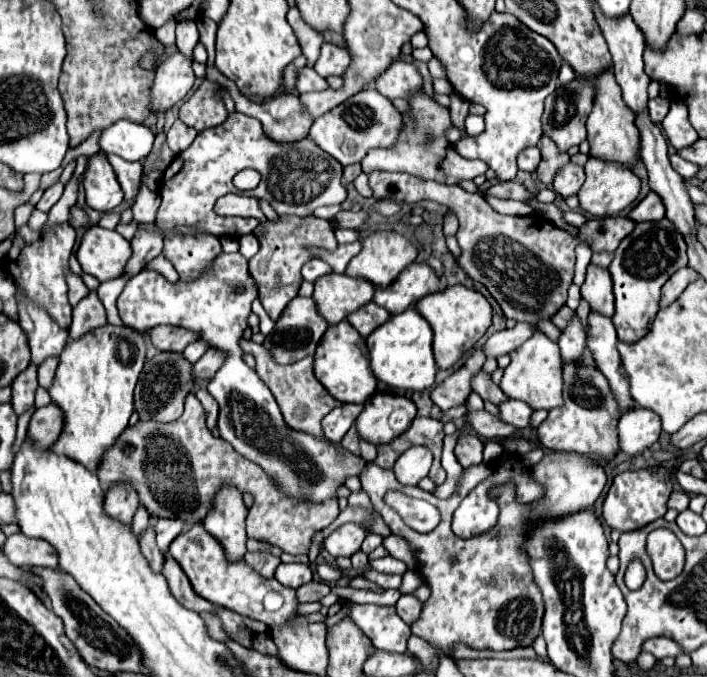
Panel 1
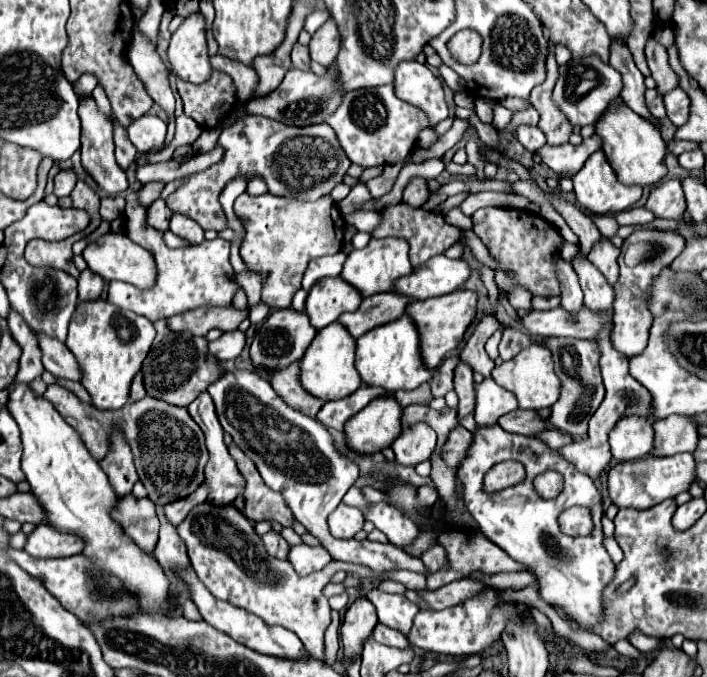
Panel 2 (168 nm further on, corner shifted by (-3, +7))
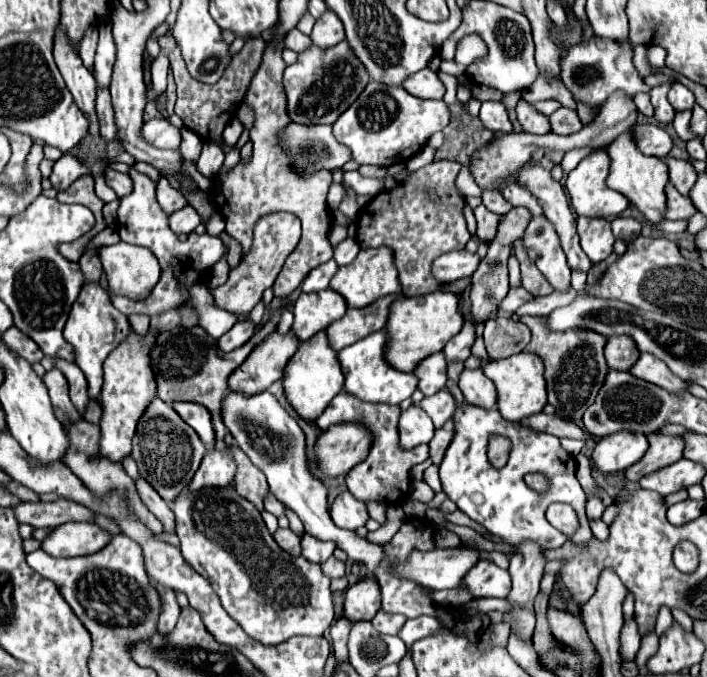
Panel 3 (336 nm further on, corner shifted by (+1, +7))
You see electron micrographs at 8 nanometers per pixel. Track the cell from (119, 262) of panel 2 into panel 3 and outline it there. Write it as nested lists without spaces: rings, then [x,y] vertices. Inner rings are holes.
[[[120,241],[116,245],[100,247],[98,257],[110,289],[128,299],[148,297],[160,277],[160,265],[146,247]]]

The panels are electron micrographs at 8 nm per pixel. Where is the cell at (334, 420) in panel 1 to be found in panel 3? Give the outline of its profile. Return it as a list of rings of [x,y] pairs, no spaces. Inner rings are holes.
[[[342,391],[336,399],[332,399],[332,403],[324,409],[324,413],[314,421],[322,431],[326,431],[328,427],[332,427],[334,423],[344,423],[344,421],[362,421],[364,425],[368,425],[374,433],[374,447],[370,449],[368,461],[362,461],[360,465],[356,465],[348,477],[346,477],[346,485],[348,491],[360,499],[360,501],[378,501],[378,503],[402,503],[400,499],[408,499],[408,487],[410,487],[410,479],[408,479],[408,469],[416,463],[422,463],[428,459],[428,445],[420,445],[416,449],[404,451],[398,445],[398,417],[400,417],[400,407],[392,407],[392,405],[384,405],[384,403],[368,403],[368,401],[358,401],[358,397]]]

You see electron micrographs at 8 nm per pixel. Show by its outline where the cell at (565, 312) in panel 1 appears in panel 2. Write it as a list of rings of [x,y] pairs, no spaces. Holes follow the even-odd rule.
[[[532,297],[532,309],[554,309],[560,305],[560,297]]]

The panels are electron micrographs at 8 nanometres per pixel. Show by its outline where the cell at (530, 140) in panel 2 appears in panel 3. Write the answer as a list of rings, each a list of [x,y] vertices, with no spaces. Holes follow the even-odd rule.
[[[524,99],[518,101],[516,115],[518,115],[518,123],[522,125],[524,133],[534,133],[534,135],[546,135],[546,133],[550,133],[550,121],[548,121],[548,117],[544,117],[538,111],[534,111],[530,107],[530,103],[526,103]]]

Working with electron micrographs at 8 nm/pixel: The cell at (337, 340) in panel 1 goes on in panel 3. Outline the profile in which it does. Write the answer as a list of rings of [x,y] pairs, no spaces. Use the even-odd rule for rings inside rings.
[[[318,331],[314,337],[300,343],[298,351],[286,365],[282,383],[292,407],[308,421],[314,421],[328,407],[328,403],[344,389],[344,373],[340,369],[338,353],[332,351],[326,331]]]

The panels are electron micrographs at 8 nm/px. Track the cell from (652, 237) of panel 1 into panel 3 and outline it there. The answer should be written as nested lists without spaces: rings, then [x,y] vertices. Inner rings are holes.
[[[630,335],[608,337],[604,353],[610,369],[624,369],[624,371],[628,371],[636,363],[636,357],[640,355]]]

